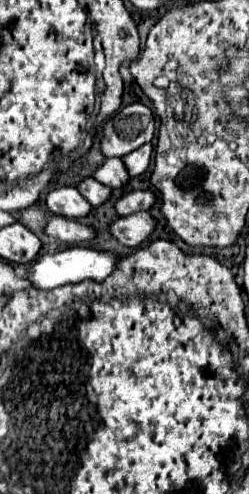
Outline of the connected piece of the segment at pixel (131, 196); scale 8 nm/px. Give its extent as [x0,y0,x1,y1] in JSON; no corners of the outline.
[114,191,156,217]

